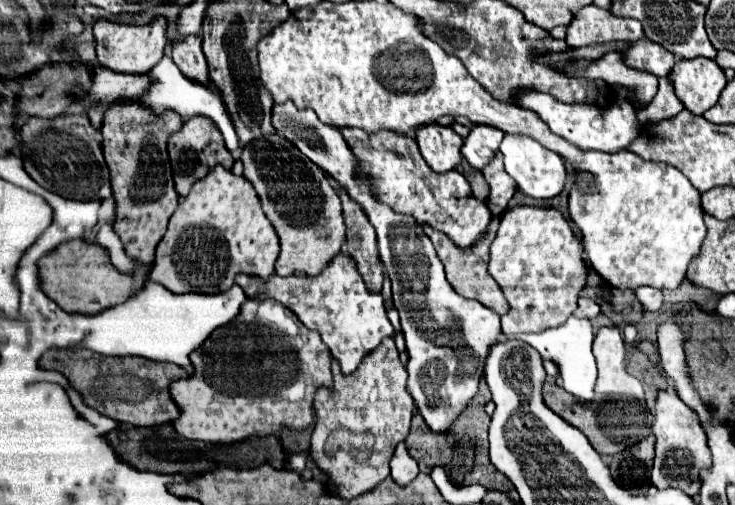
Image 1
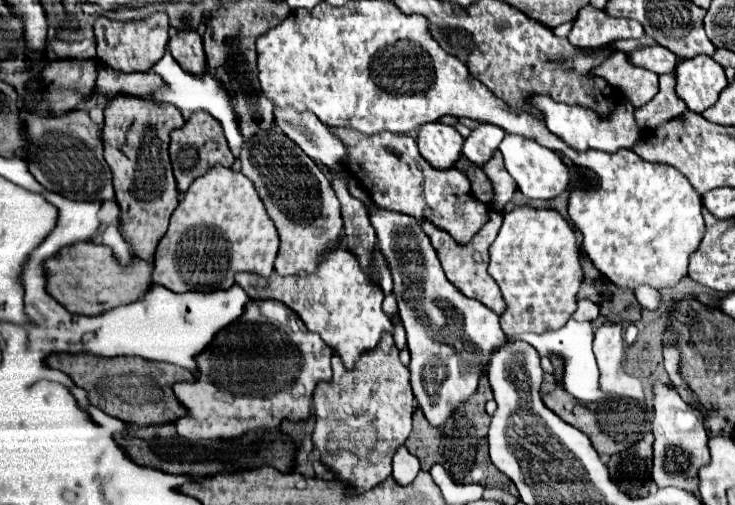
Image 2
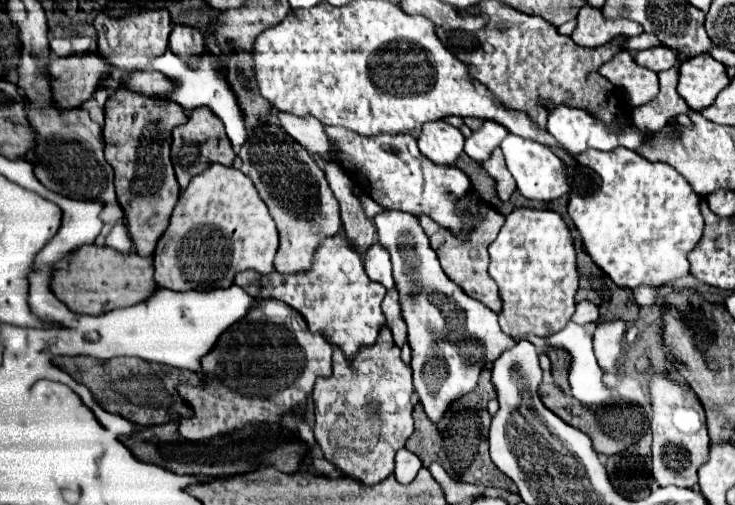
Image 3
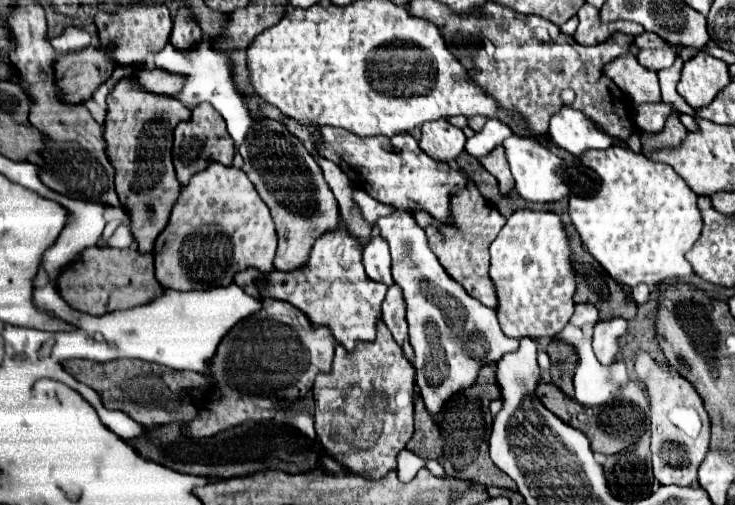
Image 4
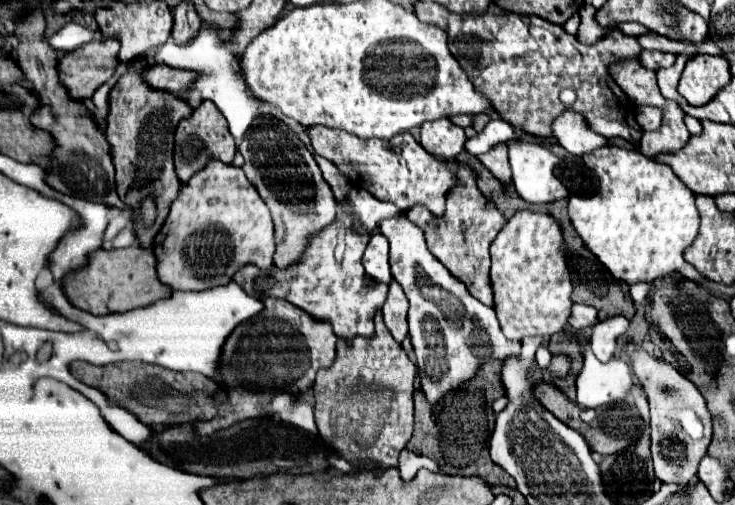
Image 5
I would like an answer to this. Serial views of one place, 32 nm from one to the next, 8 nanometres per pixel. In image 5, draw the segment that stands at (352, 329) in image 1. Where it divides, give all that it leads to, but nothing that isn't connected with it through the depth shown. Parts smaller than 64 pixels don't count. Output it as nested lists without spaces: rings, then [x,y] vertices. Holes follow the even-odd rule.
[[[352,188],[348,192],[348,196],[340,202],[340,212],[338,212],[338,218],[324,226],[324,230],[316,232],[314,236],[308,236],[308,248],[304,250],[304,256],[296,262],[296,264],[290,264],[288,268],[284,270],[278,270],[276,266],[272,266],[268,272],[256,268],[254,264],[246,264],[242,266],[236,274],[234,274],[234,282],[240,284],[250,296],[258,298],[258,300],[266,300],[266,298],[282,298],[282,300],[288,300],[292,302],[294,306],[306,310],[308,314],[312,314],[314,318],[318,320],[328,320],[336,332],[336,336],[340,338],[346,338],[346,340],[352,340],[354,336],[372,336],[374,334],[374,314],[376,310],[384,304],[386,300],[386,294],[388,294],[388,288],[386,284],[372,284],[372,286],[366,286],[364,282],[364,266],[362,266],[362,252],[366,250],[368,242],[370,242],[370,236],[372,232],[380,226],[380,220],[386,220],[386,218],[392,218],[396,216],[400,210],[394,206],[394,204],[388,204],[388,202],[382,202],[382,200],[376,200],[370,192],[362,190],[362,188]],[[356,224],[364,226],[366,232],[358,232],[356,230]]]

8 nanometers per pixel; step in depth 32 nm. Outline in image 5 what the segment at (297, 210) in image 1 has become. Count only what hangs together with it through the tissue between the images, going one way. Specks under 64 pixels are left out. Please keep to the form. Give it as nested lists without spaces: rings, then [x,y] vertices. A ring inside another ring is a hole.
[[[270,114],[258,116],[252,122],[252,128],[248,128],[248,136],[244,136],[238,150],[244,156],[244,174],[272,212],[276,238],[274,264],[278,268],[286,268],[302,256],[306,236],[316,234],[336,218],[338,202],[322,178],[310,148],[298,136],[294,136],[294,132],[282,120]]]

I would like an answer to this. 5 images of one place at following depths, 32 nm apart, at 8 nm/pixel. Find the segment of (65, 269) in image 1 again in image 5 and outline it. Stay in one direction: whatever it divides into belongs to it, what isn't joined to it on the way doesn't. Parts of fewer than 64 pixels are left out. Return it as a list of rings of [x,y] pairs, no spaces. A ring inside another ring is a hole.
[[[140,246],[92,252],[90,264],[86,268],[64,278],[64,292],[76,308],[96,316],[150,306],[158,300],[170,298],[172,294],[172,290],[166,284],[162,284],[160,278],[156,276],[156,256],[152,248],[140,248]]]

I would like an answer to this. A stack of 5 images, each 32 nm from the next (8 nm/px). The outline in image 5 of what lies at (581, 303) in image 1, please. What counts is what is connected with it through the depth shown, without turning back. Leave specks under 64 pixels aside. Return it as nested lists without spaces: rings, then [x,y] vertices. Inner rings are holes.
[[[572,304],[572,314],[568,318],[568,324],[576,330],[582,330],[586,326],[594,326],[596,320],[596,310],[592,306],[584,306],[584,304]]]

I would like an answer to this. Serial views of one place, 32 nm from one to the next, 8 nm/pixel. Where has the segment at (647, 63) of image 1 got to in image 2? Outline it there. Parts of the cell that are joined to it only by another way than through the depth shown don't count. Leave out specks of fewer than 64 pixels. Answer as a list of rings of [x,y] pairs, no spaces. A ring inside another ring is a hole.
[[[654,44],[654,46],[634,50],[630,54],[630,62],[640,68],[646,68],[654,74],[664,74],[664,72],[672,72],[676,68],[676,54],[666,50],[660,44]]]

